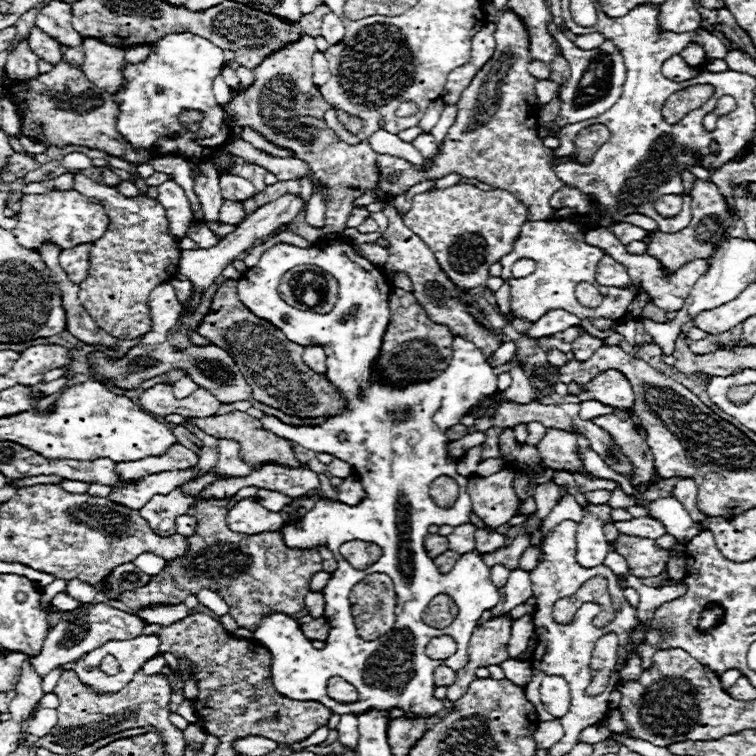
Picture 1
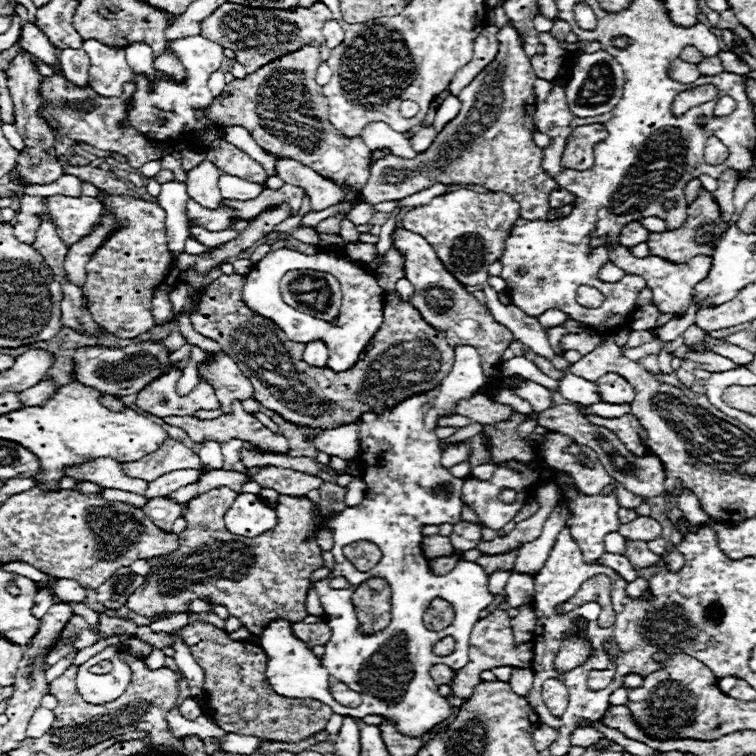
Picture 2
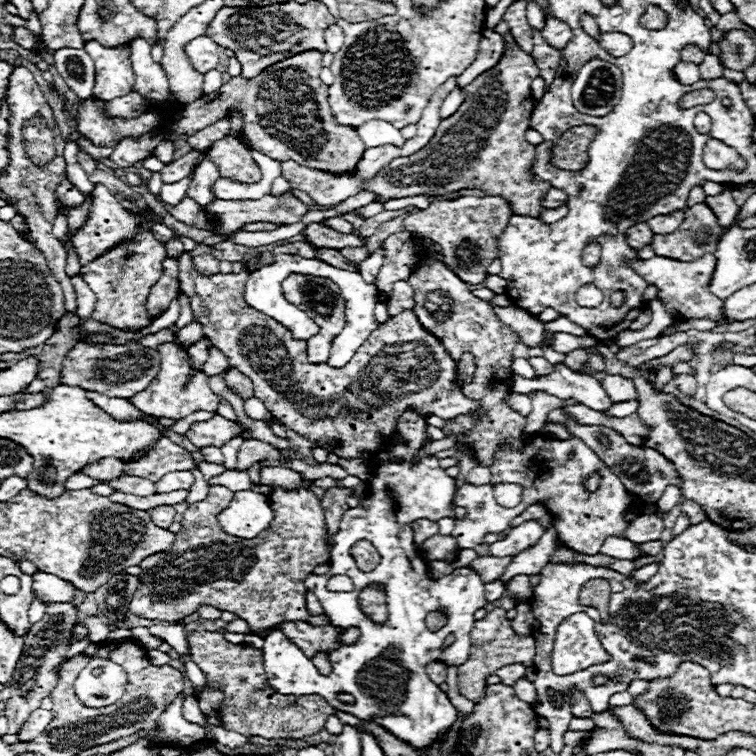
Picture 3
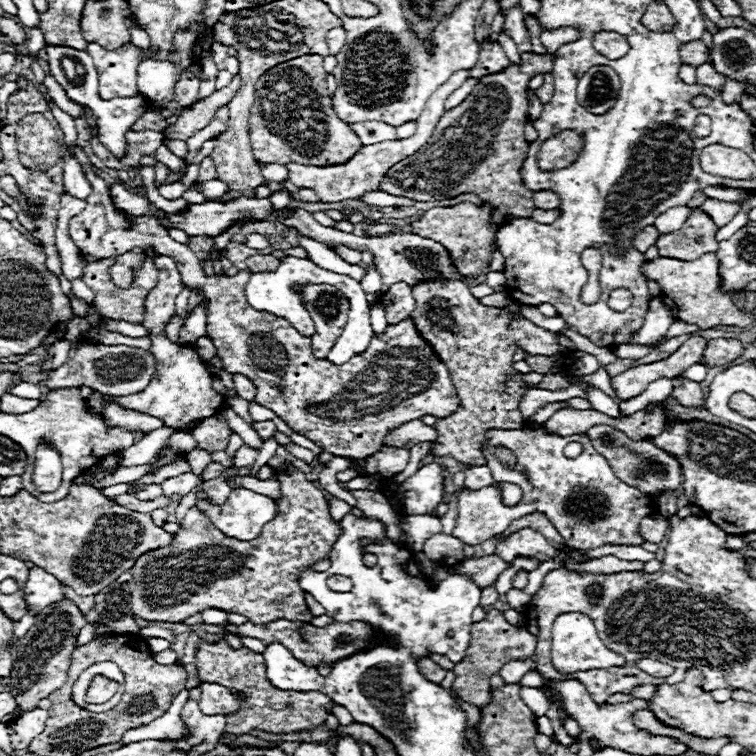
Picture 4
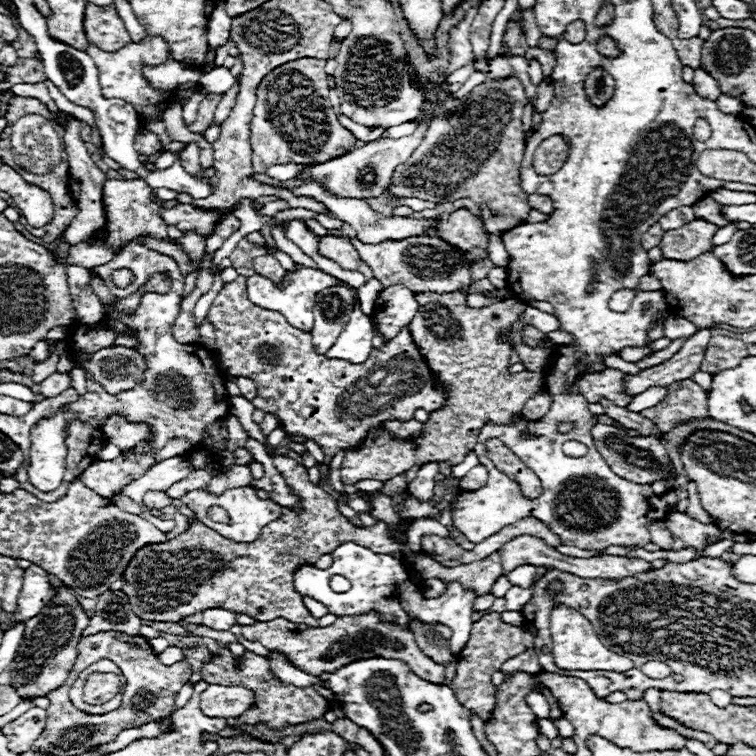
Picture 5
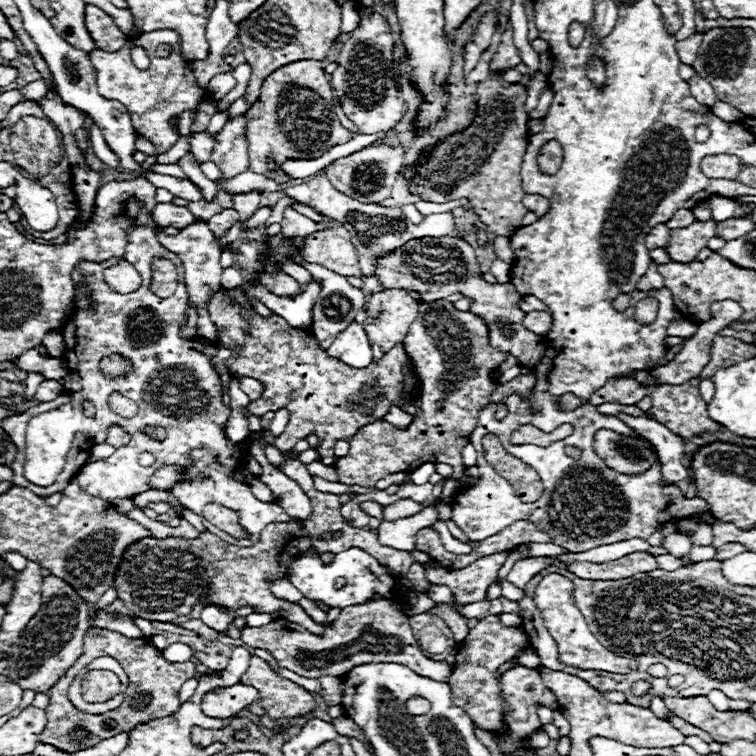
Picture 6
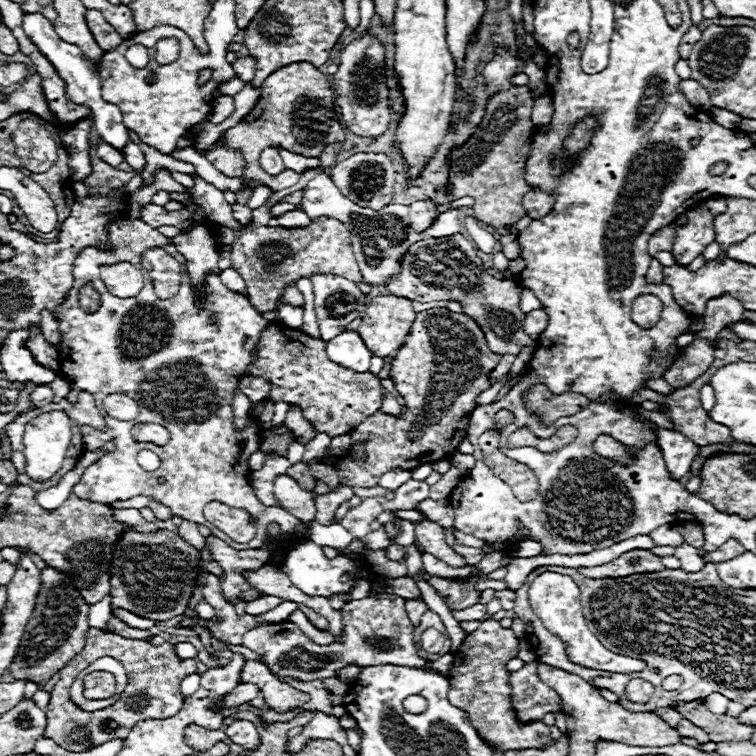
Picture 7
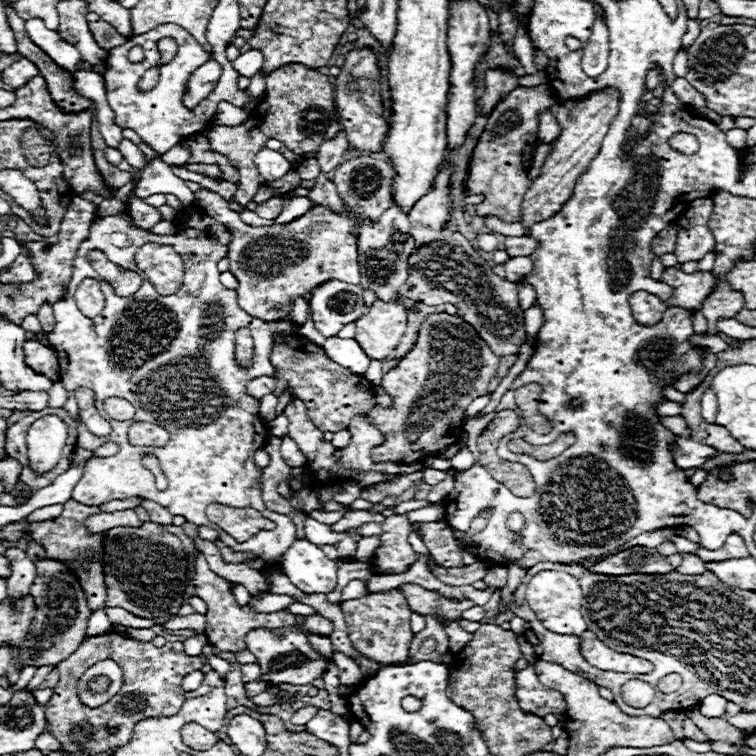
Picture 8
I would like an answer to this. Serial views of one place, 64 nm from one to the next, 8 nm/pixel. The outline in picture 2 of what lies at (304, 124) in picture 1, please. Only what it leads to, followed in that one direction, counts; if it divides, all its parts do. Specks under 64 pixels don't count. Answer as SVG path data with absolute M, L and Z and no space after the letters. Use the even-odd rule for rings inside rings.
M306 44L296 52L272 60L248 78L230 82L224 94L214 98L210 114L222 126L244 126L262 148L310 166L320 176L342 186L346 192L344 200L354 200L370 178L372 150L362 138L346 138L328 122L328 100L322 94L322 86L316 84L318 64L320 50ZM336 214L336 216L330 216L326 220L322 220L316 230L318 232L324 232L324 234L340 234L340 220L344 220L346 216L344 214Z

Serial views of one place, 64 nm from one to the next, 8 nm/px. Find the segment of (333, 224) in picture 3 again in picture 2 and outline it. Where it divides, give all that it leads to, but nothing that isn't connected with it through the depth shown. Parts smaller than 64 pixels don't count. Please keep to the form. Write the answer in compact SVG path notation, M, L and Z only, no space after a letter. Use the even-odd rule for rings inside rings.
M342 220L340 224L340 236L350 244L350 242L360 242L360 232L356 230L356 226L350 220Z

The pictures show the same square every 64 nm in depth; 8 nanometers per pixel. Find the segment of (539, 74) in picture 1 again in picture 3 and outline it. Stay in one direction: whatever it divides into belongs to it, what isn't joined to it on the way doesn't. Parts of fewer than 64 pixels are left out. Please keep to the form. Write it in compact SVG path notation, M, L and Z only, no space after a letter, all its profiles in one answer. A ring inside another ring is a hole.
M534 30L534 52L532 52L532 56L536 58L536 66L540 68L540 78L544 78L546 84L550 86L554 76L556 76L558 62L560 62L560 50L548 46L546 40L542 38L542 34L538 30Z

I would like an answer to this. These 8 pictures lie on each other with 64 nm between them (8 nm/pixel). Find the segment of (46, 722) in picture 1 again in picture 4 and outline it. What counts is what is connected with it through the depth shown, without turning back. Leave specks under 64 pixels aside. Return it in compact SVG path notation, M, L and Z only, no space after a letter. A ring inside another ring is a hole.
M36 708L34 712L26 712L22 718L10 724L10 740L12 748L26 748L40 732L44 732L46 720L50 718L48 710Z

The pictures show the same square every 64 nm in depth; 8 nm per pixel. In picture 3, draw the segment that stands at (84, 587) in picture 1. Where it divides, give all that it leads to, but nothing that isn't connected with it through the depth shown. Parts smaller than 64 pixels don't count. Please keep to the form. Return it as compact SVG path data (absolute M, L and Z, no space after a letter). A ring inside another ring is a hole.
M36 572L32 586L34 586L34 594L44 602L72 602L76 592L74 584L68 584L58 576L42 574L42 572Z

